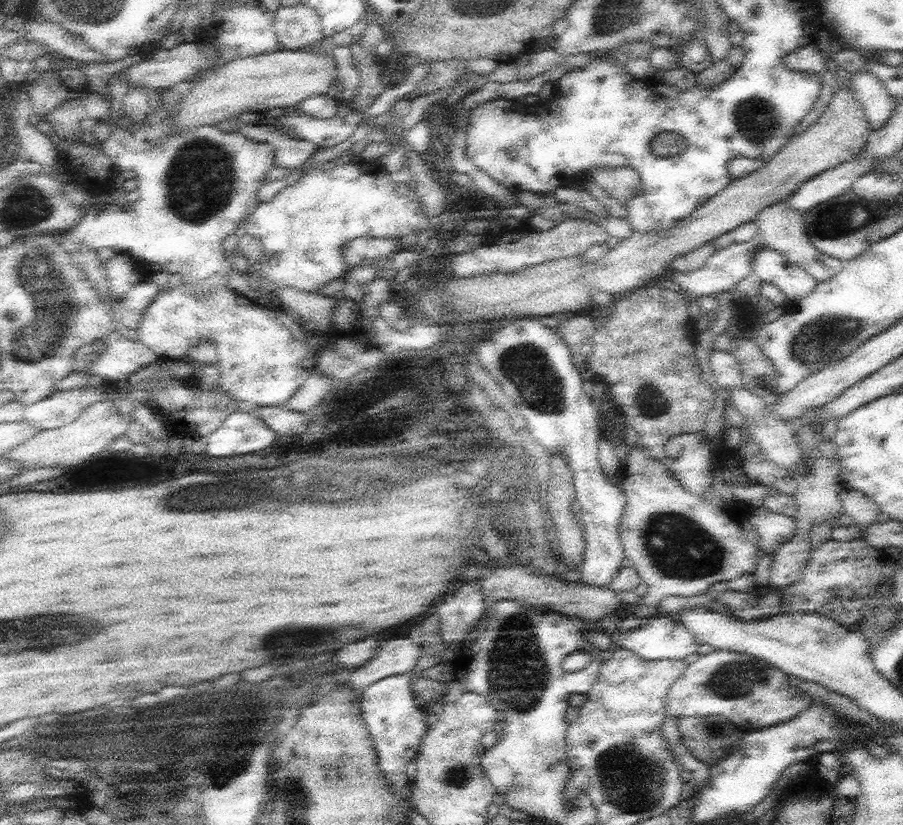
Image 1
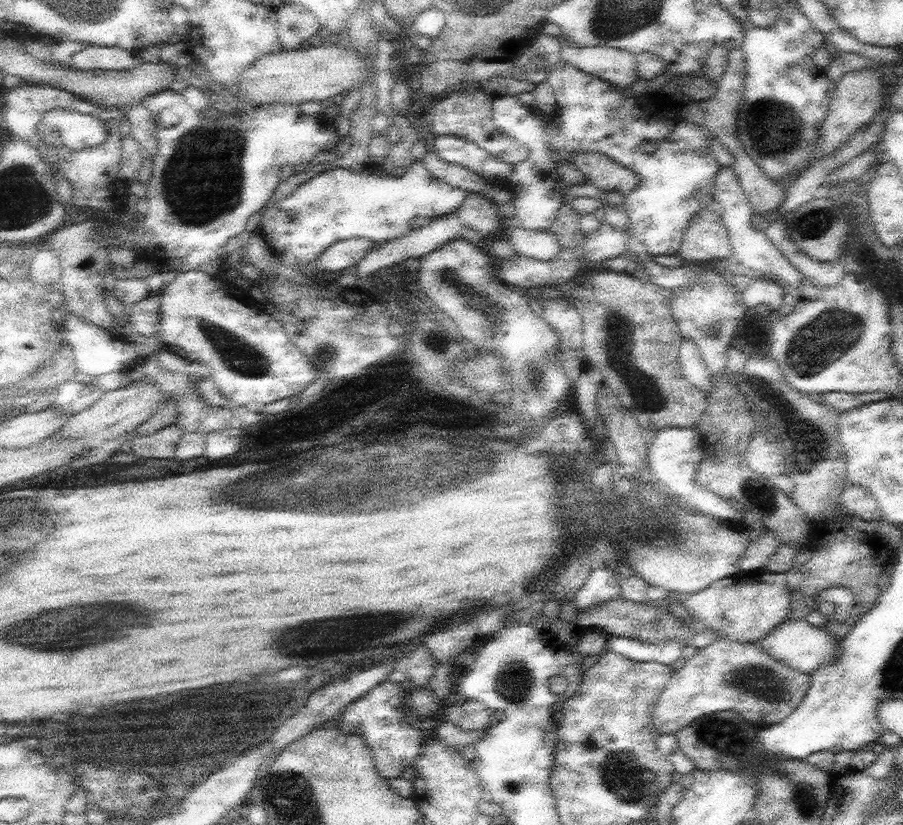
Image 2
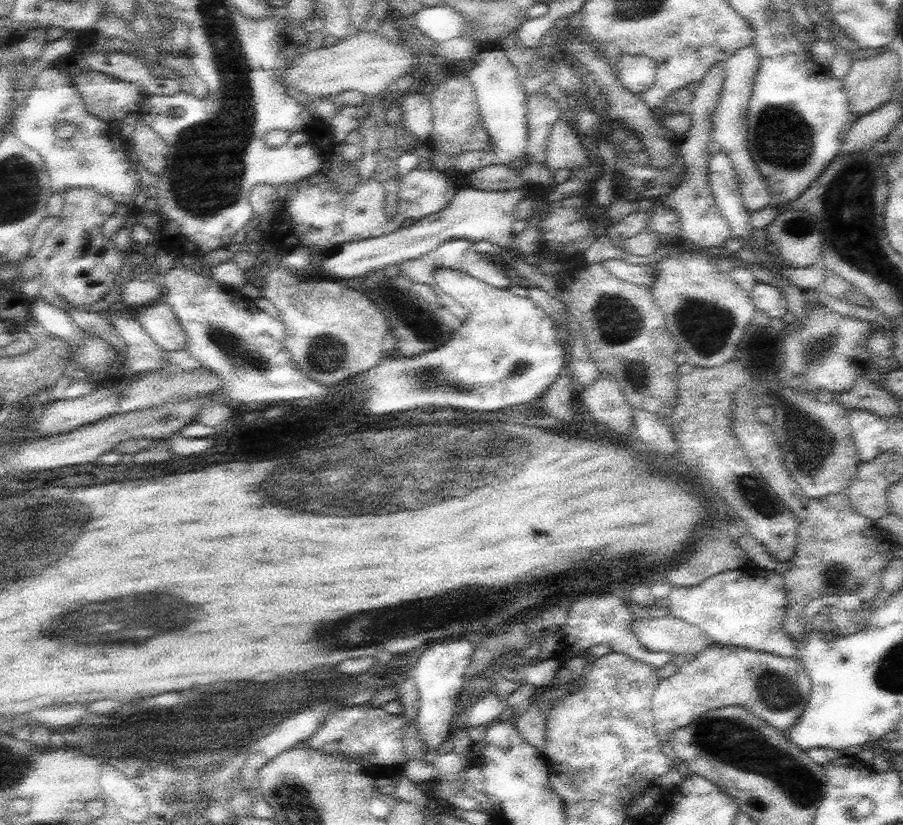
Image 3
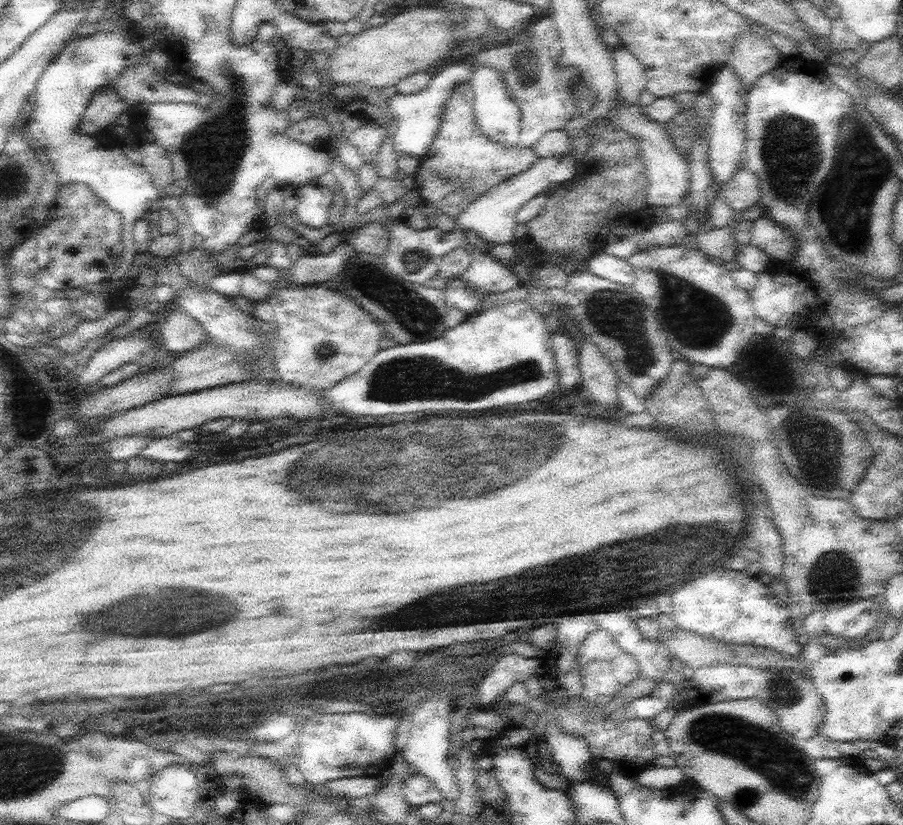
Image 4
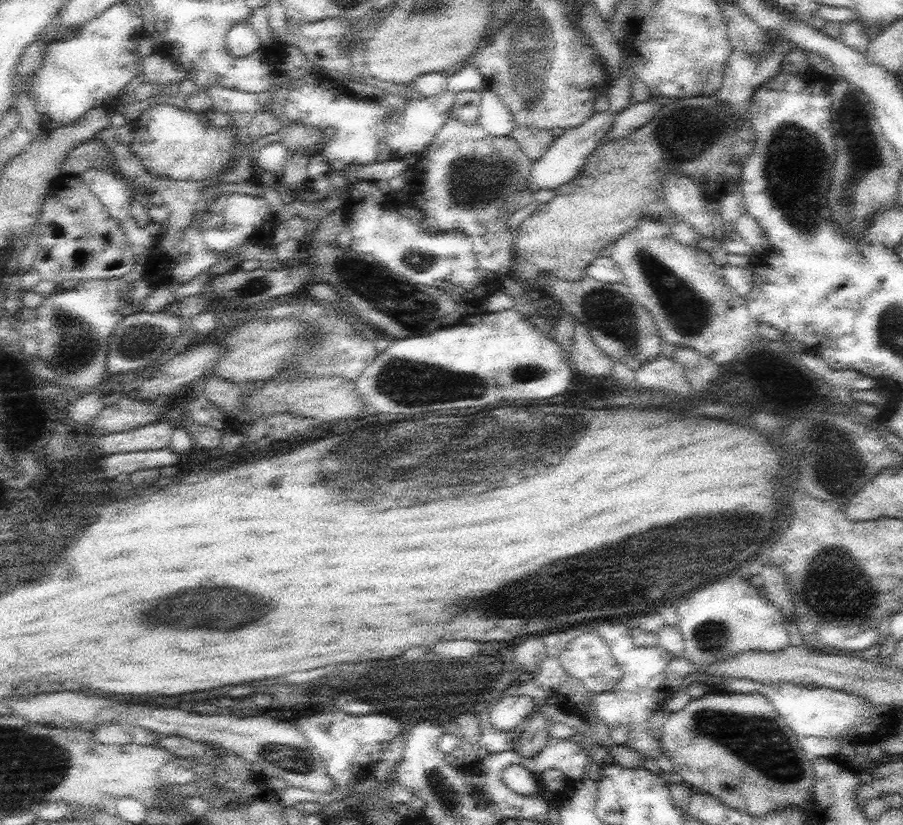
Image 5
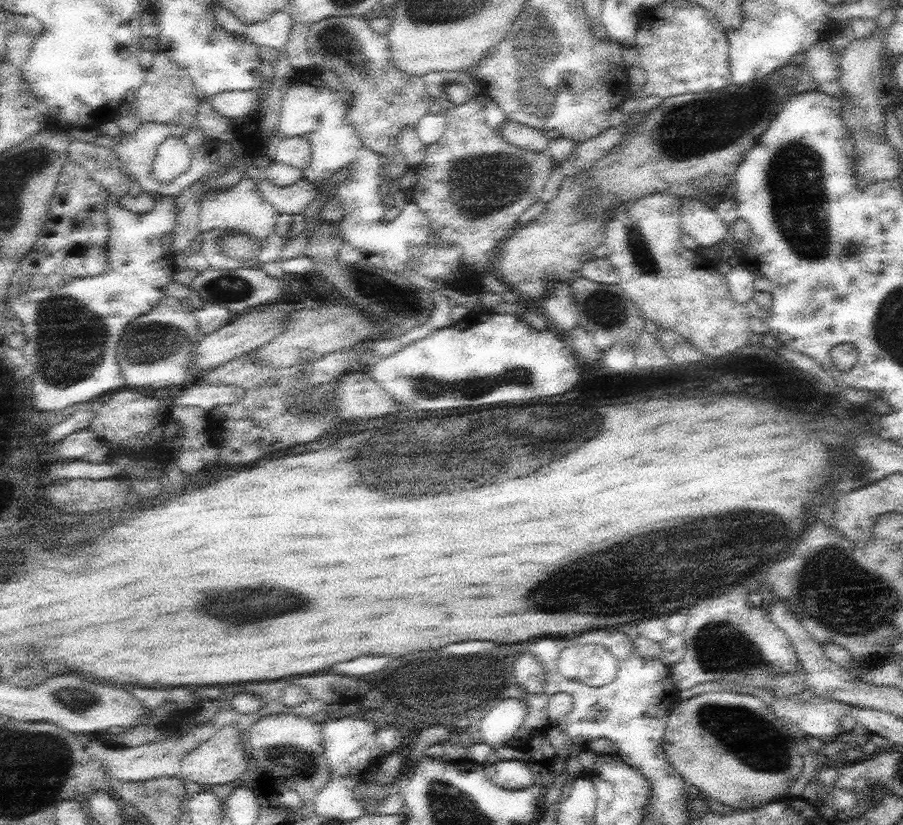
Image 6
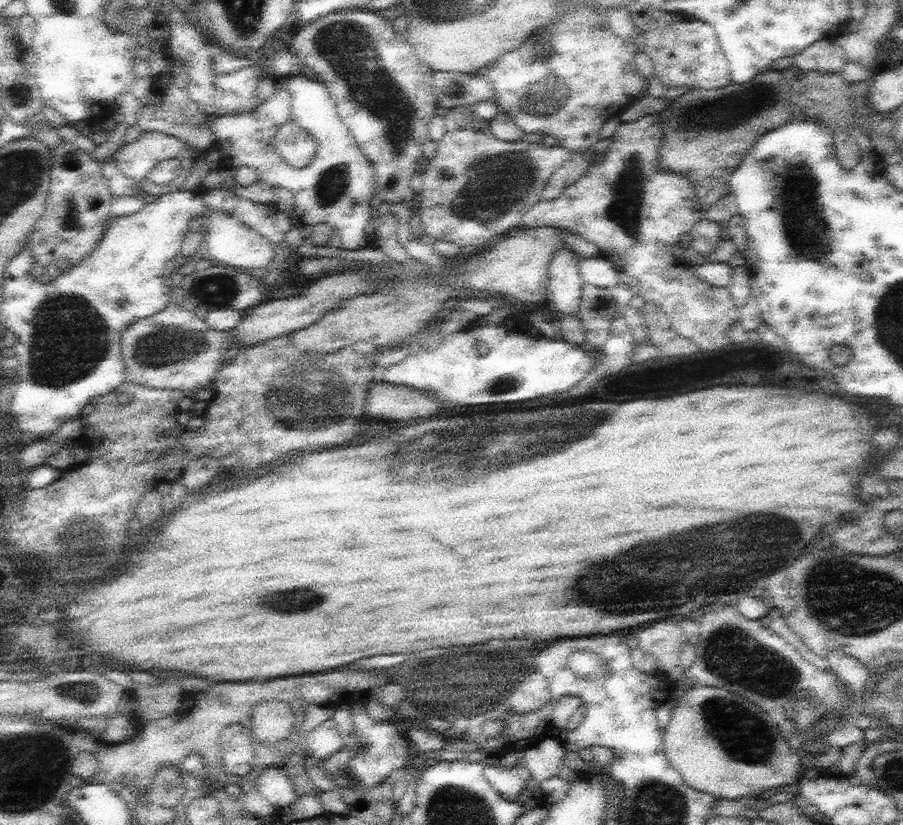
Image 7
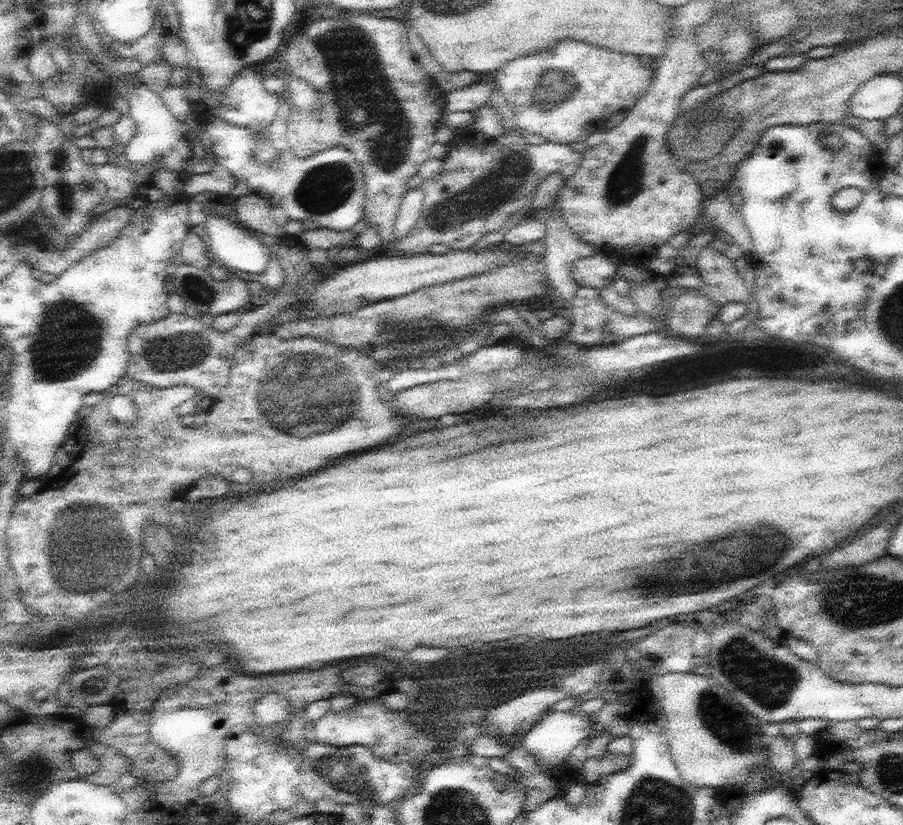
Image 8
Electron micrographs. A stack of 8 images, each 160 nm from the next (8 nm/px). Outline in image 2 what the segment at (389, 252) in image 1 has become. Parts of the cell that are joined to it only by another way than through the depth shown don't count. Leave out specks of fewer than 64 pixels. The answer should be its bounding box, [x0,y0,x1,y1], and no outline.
[316,238,376,272]

